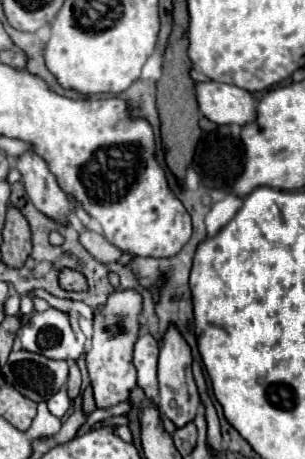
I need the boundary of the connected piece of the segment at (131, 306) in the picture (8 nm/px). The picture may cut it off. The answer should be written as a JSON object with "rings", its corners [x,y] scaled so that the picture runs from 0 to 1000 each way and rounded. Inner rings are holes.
{"rings":[[[390,632],[364,641],[338,675],[311,675],[305,741],[285,767],[285,802],[305,837],[318,880],[377,885],[416,871],[423,854],[449,841],[449,806],[436,797],[436,745],[456,736],[462,645],[443,632]]]}

